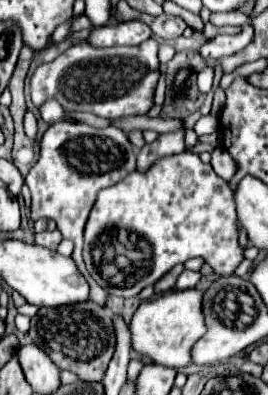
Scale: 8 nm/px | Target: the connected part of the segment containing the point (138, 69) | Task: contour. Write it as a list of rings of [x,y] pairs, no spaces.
[[[154,39],[138,47],[102,49],[80,41],[70,45],[52,63],[36,67],[30,77],[30,95],[36,107],[54,97],[68,111],[90,111],[104,119],[118,119],[124,115],[146,115],[152,109],[158,77],[158,41]]]

